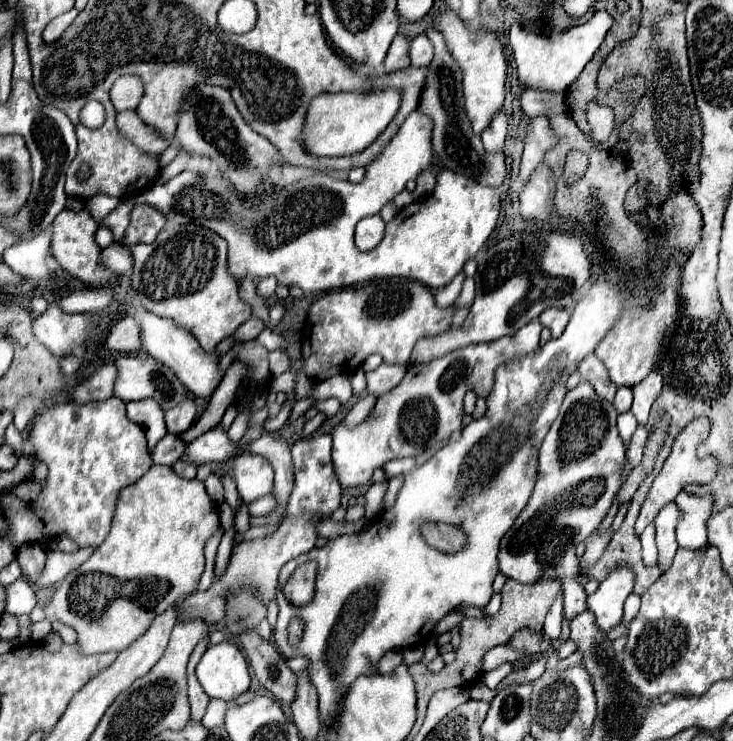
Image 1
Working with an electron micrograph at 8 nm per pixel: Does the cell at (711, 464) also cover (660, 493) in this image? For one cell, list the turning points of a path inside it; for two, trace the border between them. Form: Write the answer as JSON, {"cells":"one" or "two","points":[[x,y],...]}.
{"cells":"one","points":[[684,468]]}

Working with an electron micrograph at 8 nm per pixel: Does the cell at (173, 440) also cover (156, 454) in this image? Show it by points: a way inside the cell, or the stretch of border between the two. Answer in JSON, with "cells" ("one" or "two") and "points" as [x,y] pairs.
{"cells":"one","points":[[165,448]]}

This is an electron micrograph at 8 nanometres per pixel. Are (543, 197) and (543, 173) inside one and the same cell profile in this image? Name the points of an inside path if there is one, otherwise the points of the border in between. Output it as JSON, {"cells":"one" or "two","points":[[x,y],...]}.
{"cells":"one","points":[[544,185]]}

